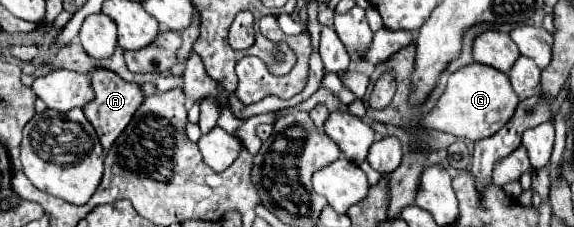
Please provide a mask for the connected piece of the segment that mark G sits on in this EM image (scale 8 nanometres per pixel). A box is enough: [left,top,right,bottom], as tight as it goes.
[420,61,520,141]

